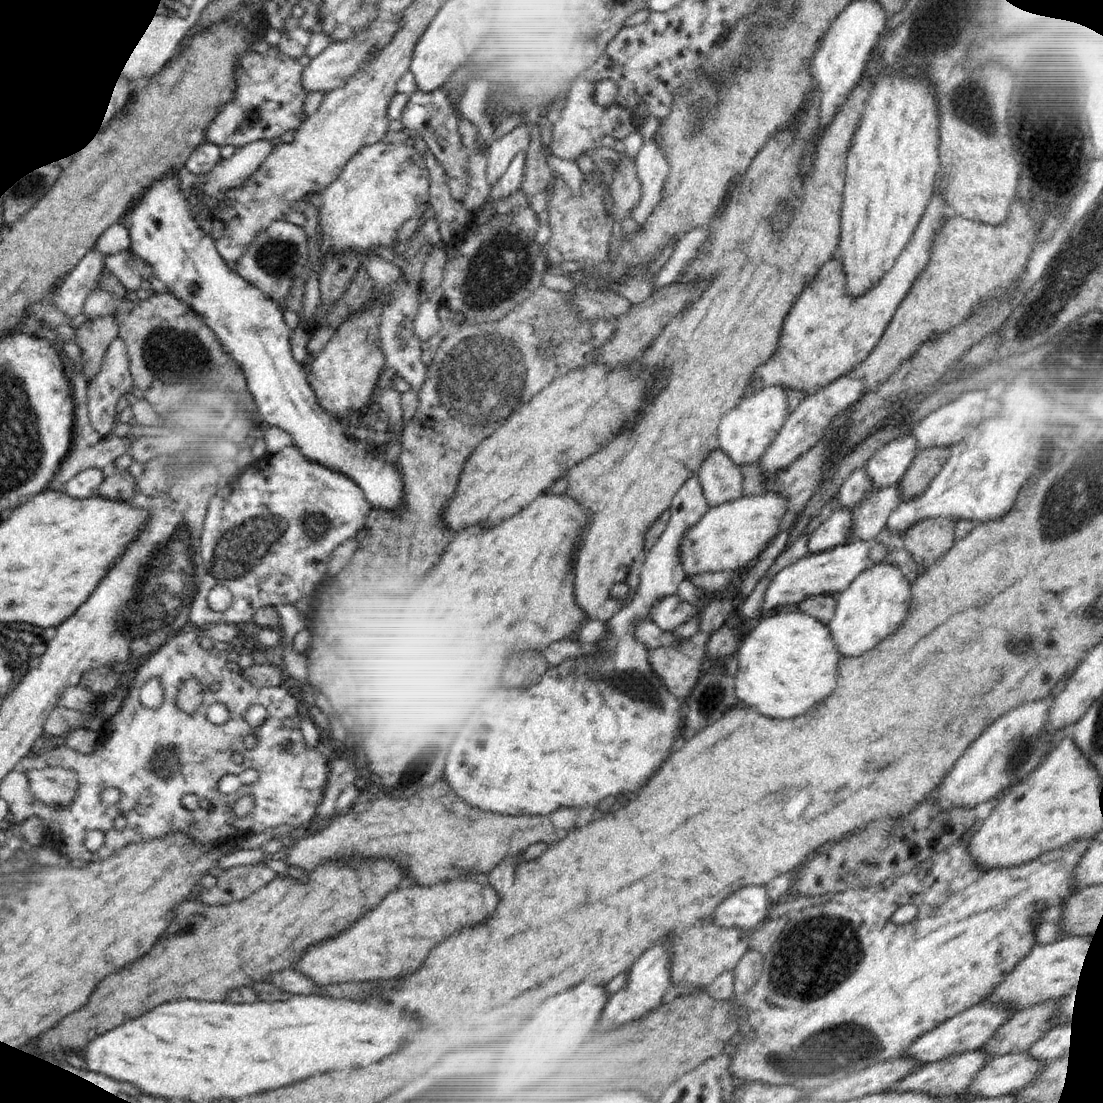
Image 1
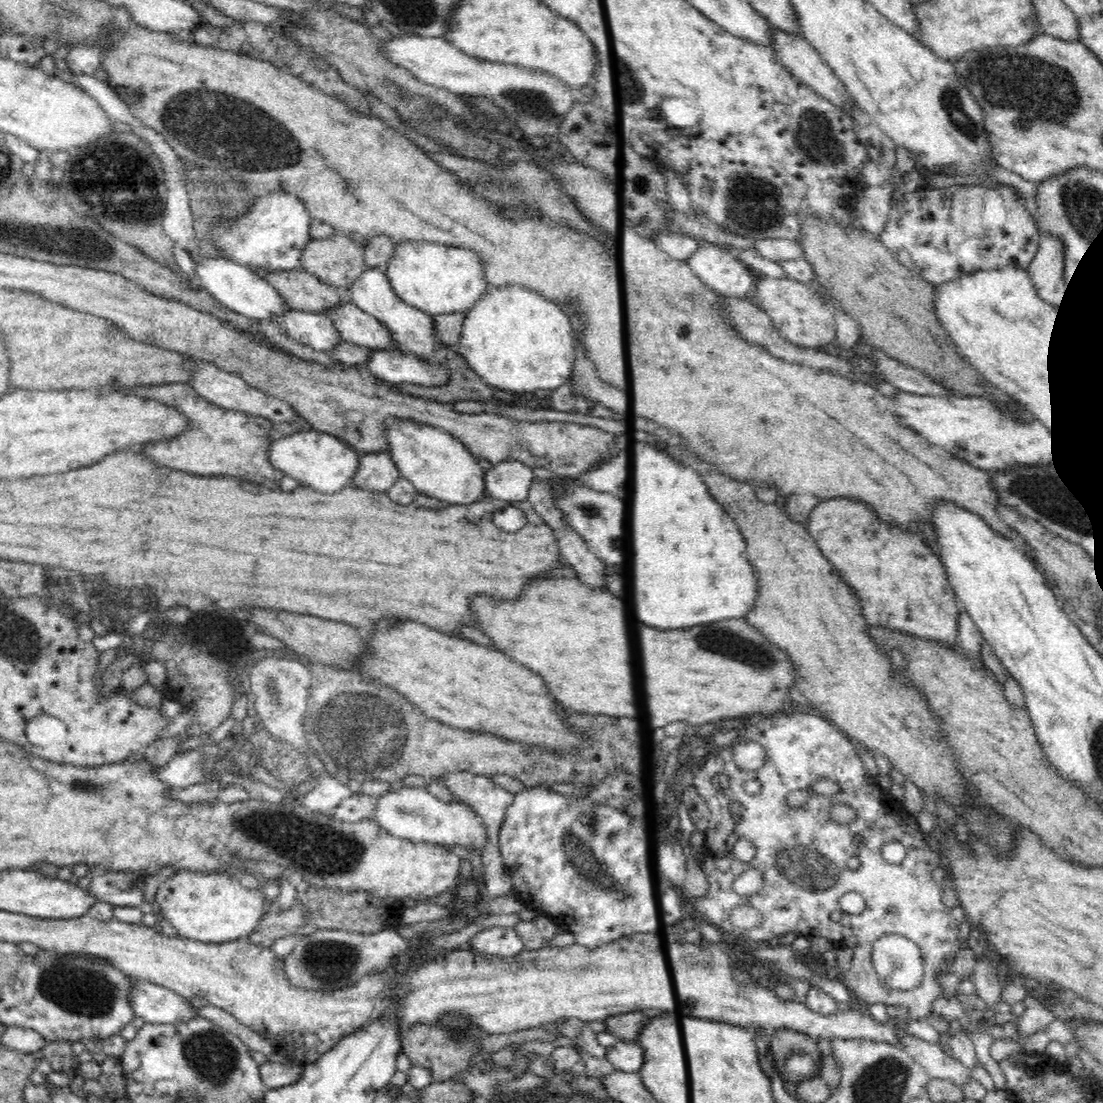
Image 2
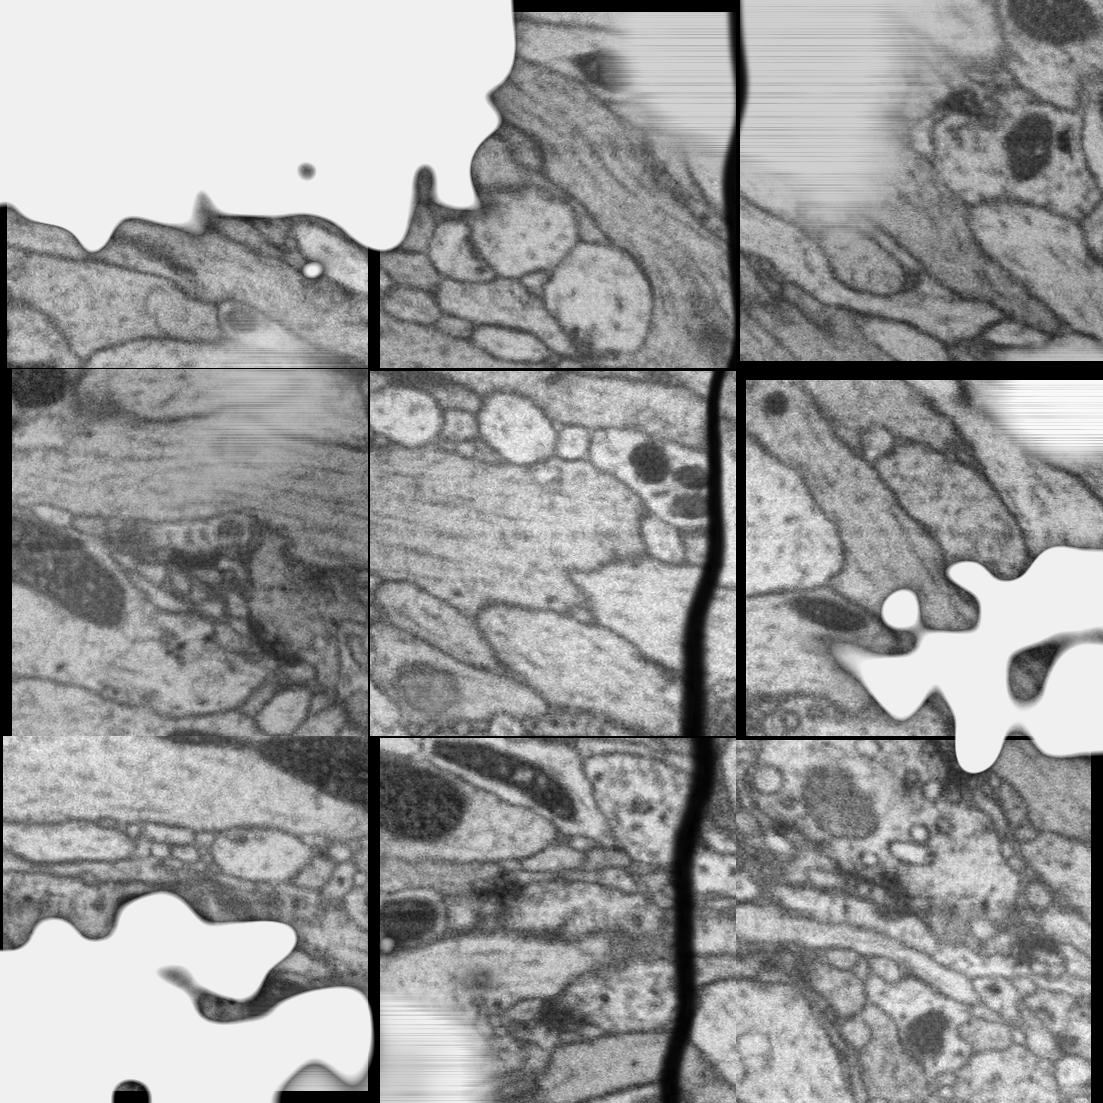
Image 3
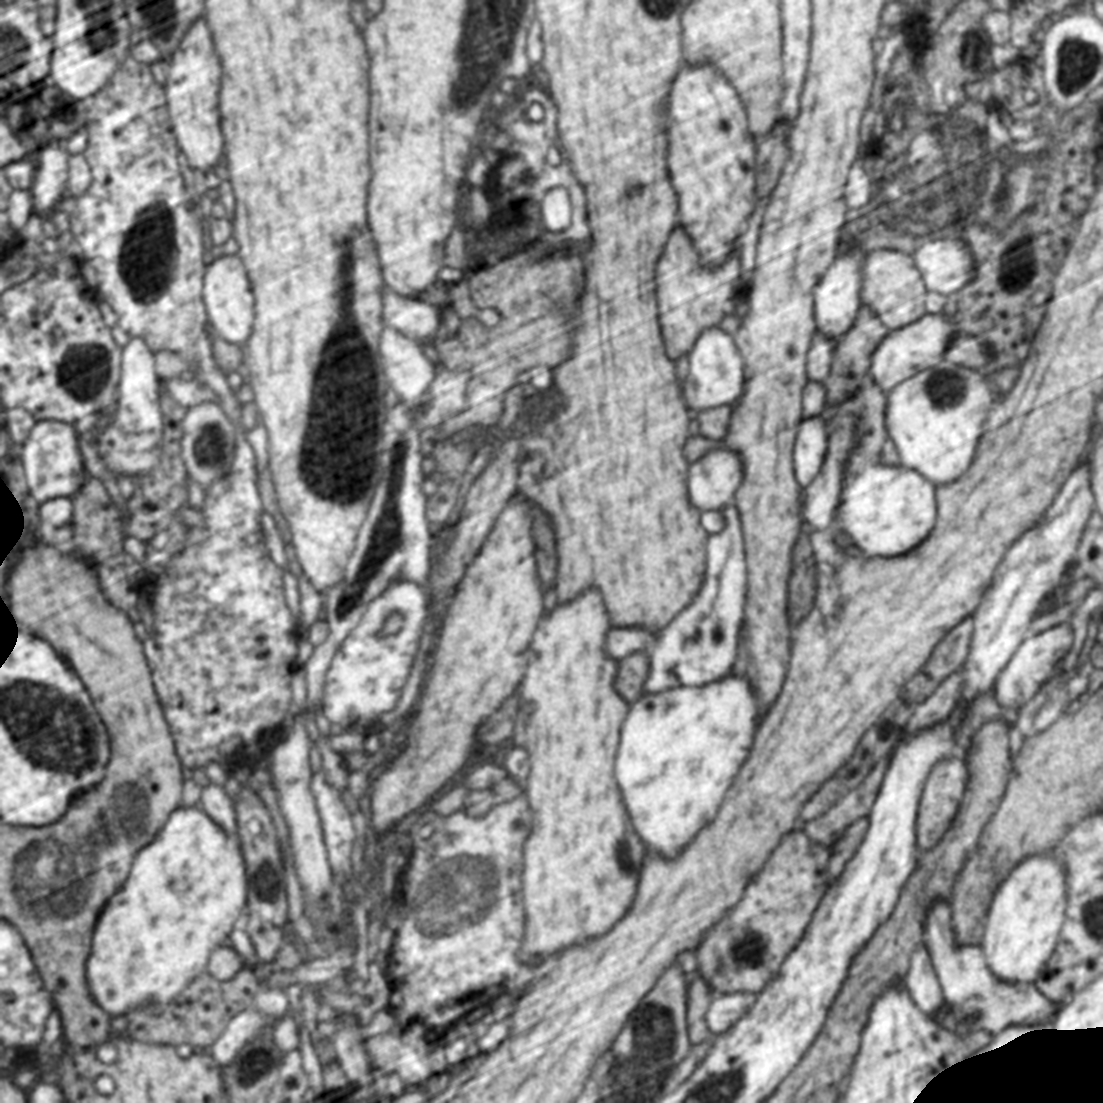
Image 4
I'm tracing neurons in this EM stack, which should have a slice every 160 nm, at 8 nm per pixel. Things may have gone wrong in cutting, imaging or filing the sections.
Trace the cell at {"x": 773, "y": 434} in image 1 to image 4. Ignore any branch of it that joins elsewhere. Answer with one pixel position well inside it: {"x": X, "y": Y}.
{"x": 715, "y": 377}

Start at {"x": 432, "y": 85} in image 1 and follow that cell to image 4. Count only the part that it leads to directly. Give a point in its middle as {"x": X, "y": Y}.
{"x": 193, "y": 77}

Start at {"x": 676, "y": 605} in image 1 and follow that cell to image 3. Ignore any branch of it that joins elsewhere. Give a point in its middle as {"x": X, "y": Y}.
{"x": 573, "y": 442}

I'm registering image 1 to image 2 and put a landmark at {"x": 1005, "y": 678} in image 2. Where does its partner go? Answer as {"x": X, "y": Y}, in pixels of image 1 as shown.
{"x": 278, "y": 1002}

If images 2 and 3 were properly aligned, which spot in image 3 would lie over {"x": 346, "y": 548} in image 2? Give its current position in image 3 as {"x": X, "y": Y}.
{"x": 413, "y": 505}

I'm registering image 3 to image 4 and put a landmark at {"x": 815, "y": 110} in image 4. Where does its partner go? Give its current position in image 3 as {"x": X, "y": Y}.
{"x": 190, "y": 259}

